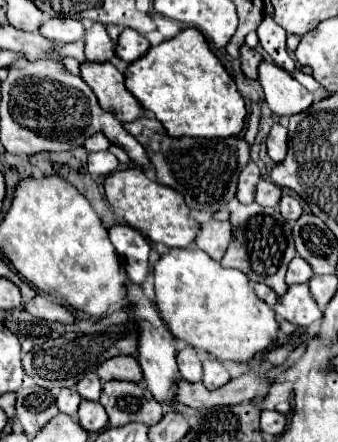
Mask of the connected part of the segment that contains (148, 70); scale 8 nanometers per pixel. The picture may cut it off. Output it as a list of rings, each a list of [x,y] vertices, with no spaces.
[[[126,28],[126,40],[118,40],[116,56],[132,62],[128,64],[128,70],[124,74],[126,88],[140,100],[144,110],[156,114],[170,136],[230,138],[242,132],[246,120],[244,98],[240,96],[228,70],[212,54],[200,30],[186,28],[176,38],[150,48],[150,52],[148,48],[150,42],[142,34]]]

